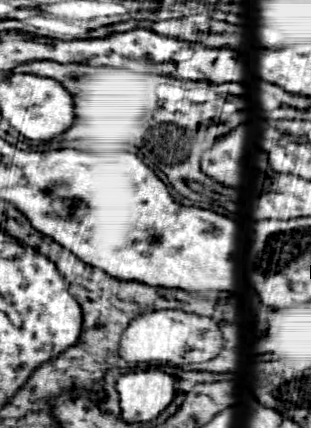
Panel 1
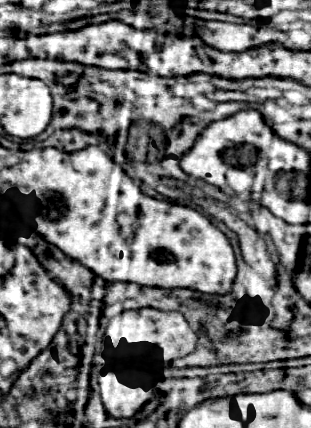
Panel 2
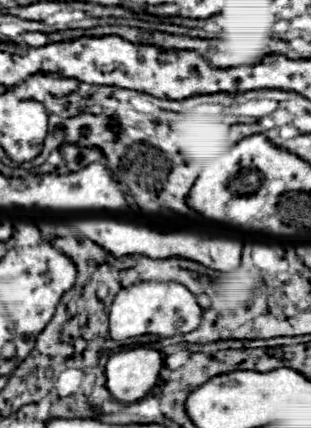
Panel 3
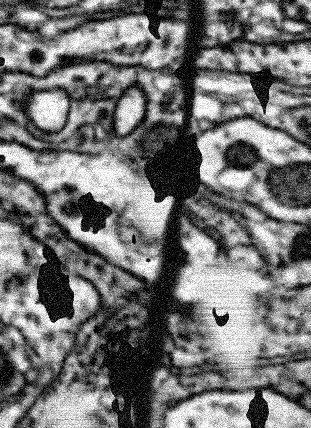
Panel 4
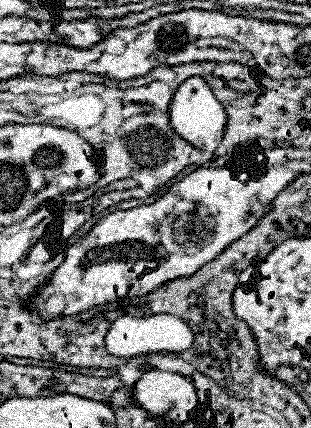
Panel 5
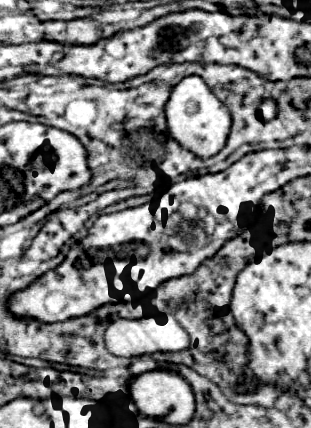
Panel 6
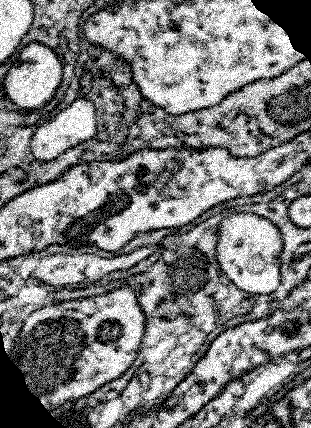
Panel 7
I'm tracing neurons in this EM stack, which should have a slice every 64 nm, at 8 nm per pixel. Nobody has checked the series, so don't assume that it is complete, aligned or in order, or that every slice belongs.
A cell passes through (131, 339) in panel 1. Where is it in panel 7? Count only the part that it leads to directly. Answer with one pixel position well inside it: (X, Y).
(75, 123)

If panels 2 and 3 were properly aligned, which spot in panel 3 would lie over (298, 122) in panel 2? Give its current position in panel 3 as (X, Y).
(297, 140)

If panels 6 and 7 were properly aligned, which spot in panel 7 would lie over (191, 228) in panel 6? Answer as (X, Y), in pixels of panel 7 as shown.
(172, 179)

